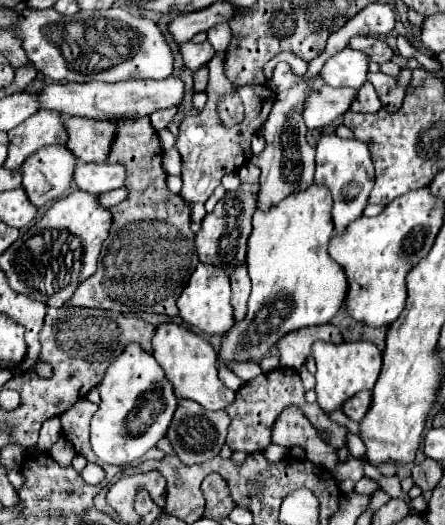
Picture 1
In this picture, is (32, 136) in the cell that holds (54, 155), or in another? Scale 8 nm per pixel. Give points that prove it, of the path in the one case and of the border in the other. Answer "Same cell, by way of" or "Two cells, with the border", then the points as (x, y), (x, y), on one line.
Two cells, with the border (20, 170), (25, 160), (31, 154), (37, 152), (37, 150), (47, 146), (65, 145)

